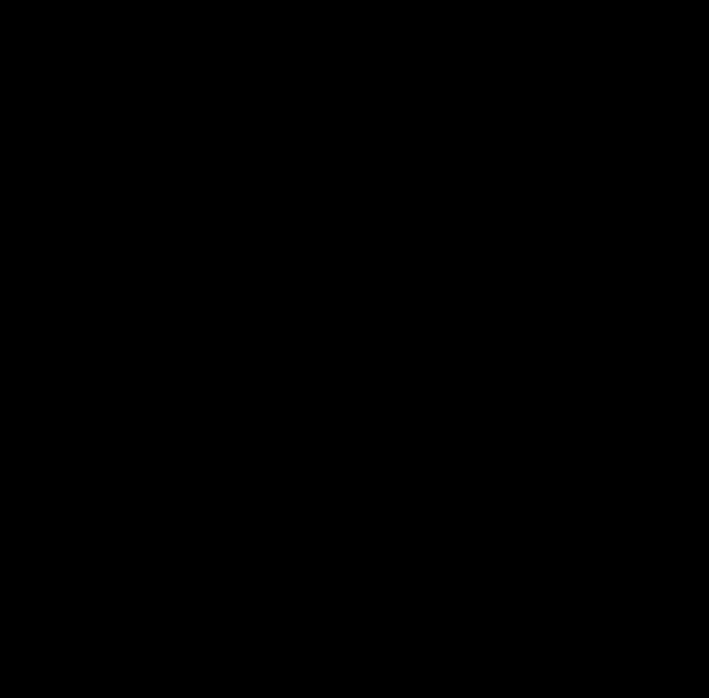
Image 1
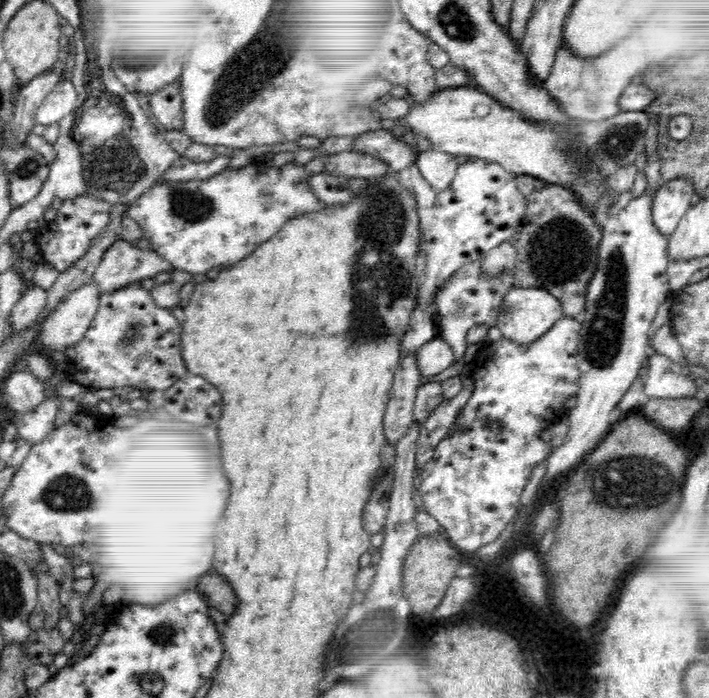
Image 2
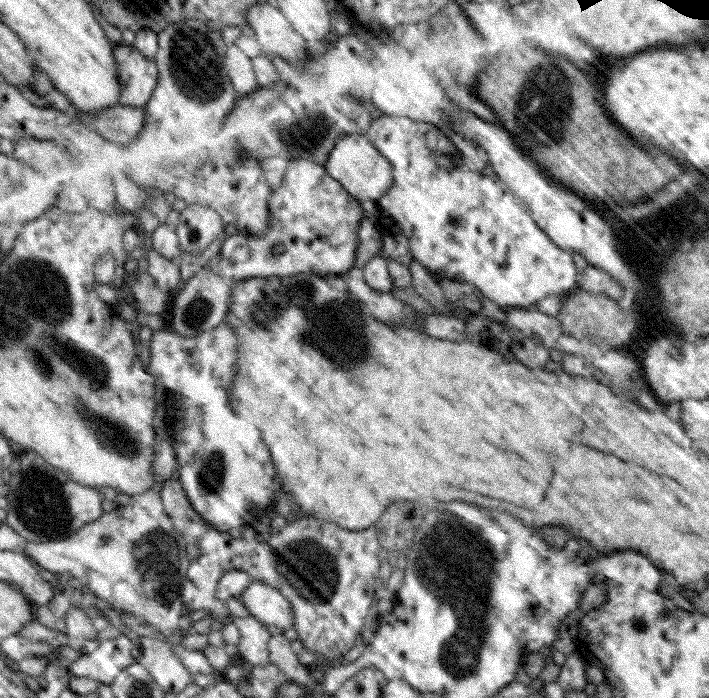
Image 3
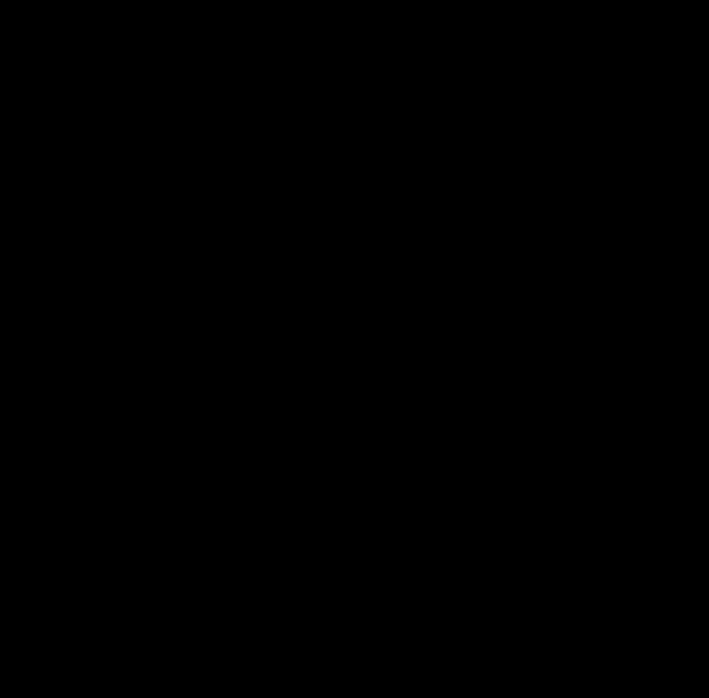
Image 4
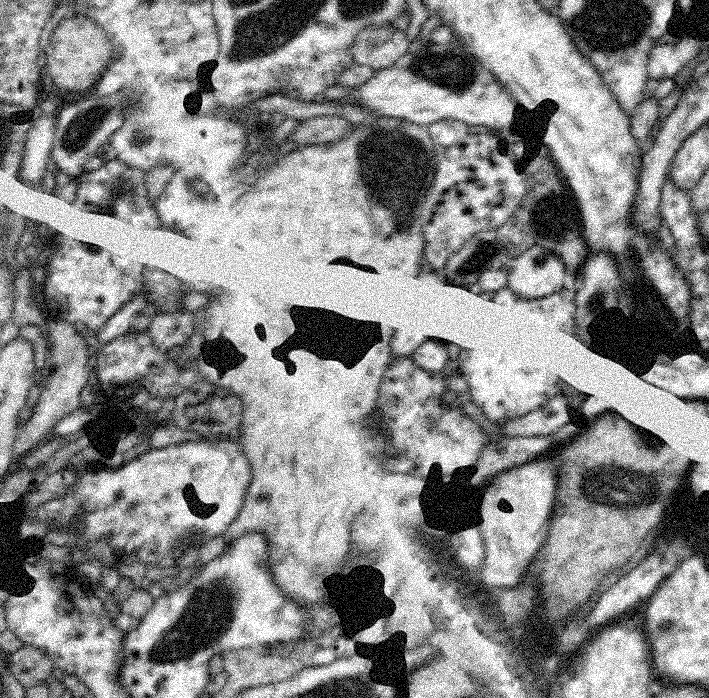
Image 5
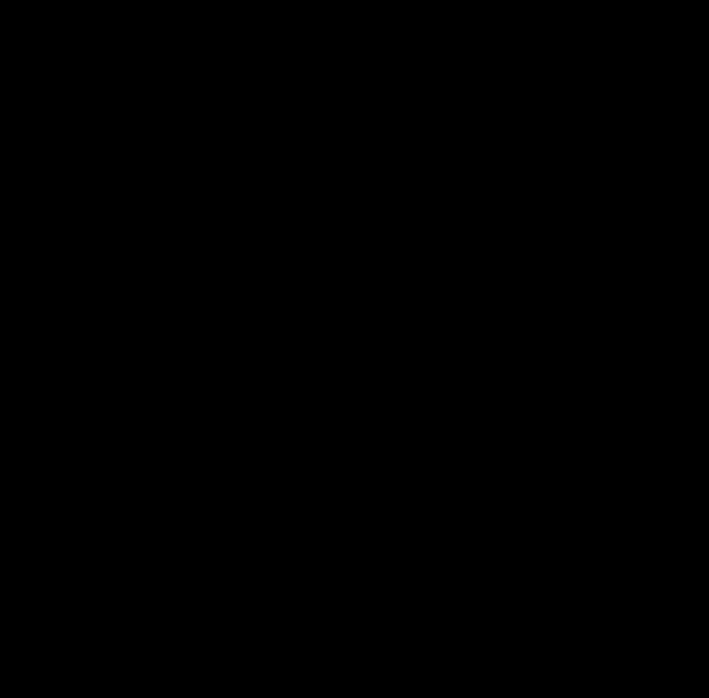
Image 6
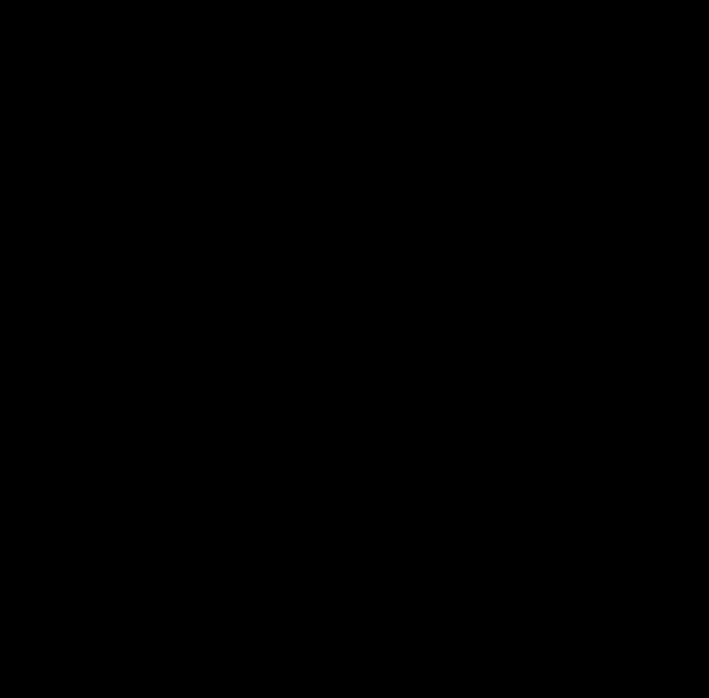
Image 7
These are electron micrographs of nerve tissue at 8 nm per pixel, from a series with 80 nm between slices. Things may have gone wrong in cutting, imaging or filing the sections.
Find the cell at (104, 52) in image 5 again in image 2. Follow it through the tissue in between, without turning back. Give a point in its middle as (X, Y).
(31, 43)

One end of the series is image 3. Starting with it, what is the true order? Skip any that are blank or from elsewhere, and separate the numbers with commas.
3, 2, 5

